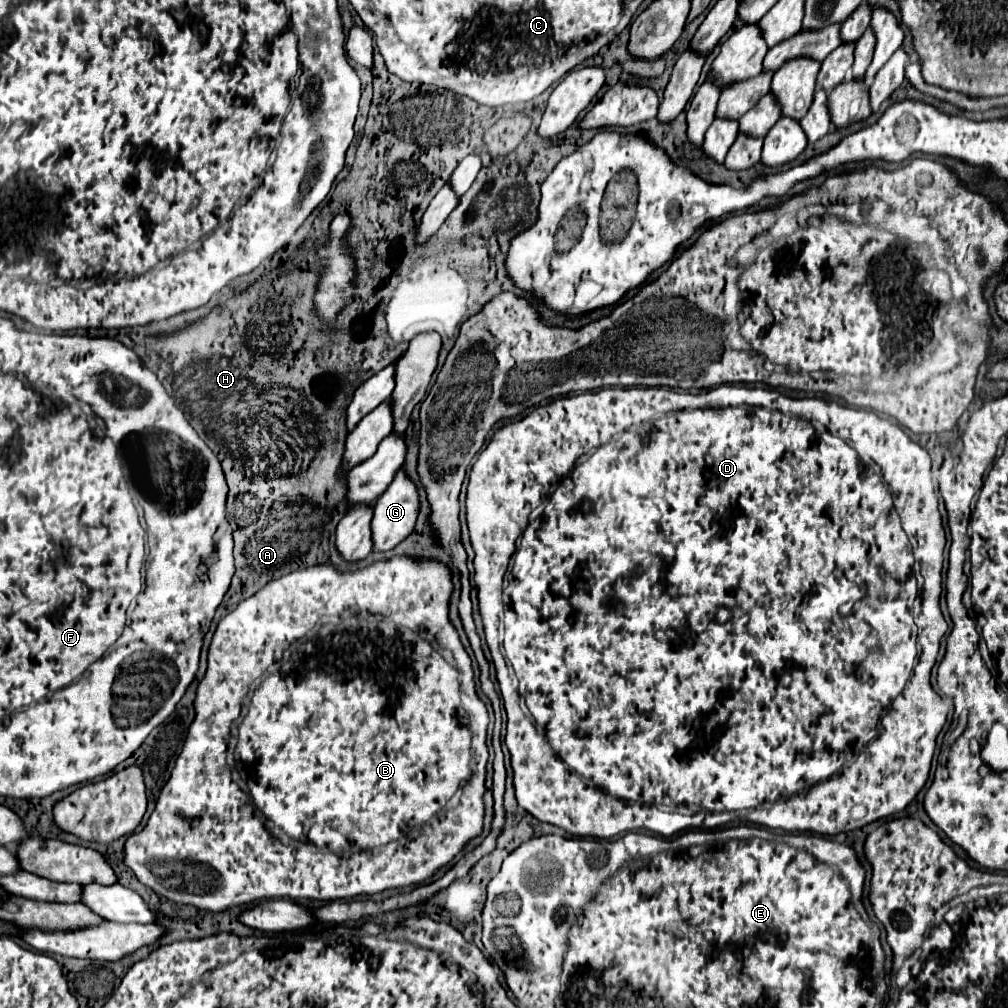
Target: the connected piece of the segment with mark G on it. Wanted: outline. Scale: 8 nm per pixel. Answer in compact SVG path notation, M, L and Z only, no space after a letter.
M398 470L394 480L390 482L390 486L386 488L386 492L382 496L378 496L378 500L374 502L374 518L372 518L374 548L380 552L386 552L386 550L392 550L396 544L400 544L414 530L418 514L420 514L418 488L410 480L406 470Z

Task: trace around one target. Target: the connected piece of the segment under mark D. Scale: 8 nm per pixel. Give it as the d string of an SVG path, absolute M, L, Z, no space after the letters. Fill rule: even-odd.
M726 383L726 384L722 384L722 385L720 385L720 386L718 386L718 387L716 387L716 388L714 388L714 389L710 389L710 390L708 390L708 391L705 391L705 392L699 392L699 393L696 393L696 394L694 394L694 393L690 393L690 392L688 392L688 391L682 391L682 392L681 392L681 391L680 391L680 390L674 390L674 389L672 389L672 388L666 388L666 387L660 387L660 386L657 386L657 387L645 387L645 386L631 386L631 387L623 387L623 386L611 386L611 387L606 387L606 388L602 388L602 390L598 390L598 392L584 392L584 394L576 394L576 396L568 396L568 398L556 398L556 400L554 400L554 402L550 402L550 404L546 404L546 406L538 406L538 408L536 408L536 410L532 410L532 412L530 412L530 414L528 414L528 416L526 416L526 418L524 418L524 420L512 420L512 422L506 422L506 424L504 424L504 426L500 426L500 428L498 428L498 430L496 430L496 432L494 432L494 436L492 436L492 440L490 440L490 444L488 444L488 446L486 446L486 448L484 448L484 450L482 450L482 454L480 454L480 456L478 456L478 460L476 460L476 462L474 462L474 466L472 466L472 472L470 472L470 482L468 482L468 496L466 496L466 520L468 520L468 530L470 530L470 540L471 540L471 543L472 543L472 546L473 546L473 549L474 549L474 552L475 552L475 556L474 556L474 561L473 561L473 563L474 563L474 568L476 568L476 576L474 576L474 580L476 580L476 586L478 586L478 602L480 602L480 614L482 614L482 622L484 622L484 634L486 634L486 642L488 642L488 647L489 647L489 649L490 649L490 654L492 654L492 662L494 662L494 666L496 666L496 678L498 678L498 682L500 682L500 688L502 688L502 700L504 700L504 708L506 708L506 714L508 714L508 730L506 730L506 738L504 738L504 742L506 742L506 746L508 746L508 750L510 750L510 756L512 756L512 758L510 758L510 760L512 760L512 768L514 768L514 788L516 788L516 800L518 800L518 804L520 804L520 806L522 806L522 808L524 808L524 810L526 810L526 812L530 812L530 814L532 814L532 816L534 816L534 818L538 818L538 820L540 820L540 822L548 822L548 824L554 824L554 826L558 826L558 828L562 828L562 830L566 830L566 832L568 832L568 834L572 834L572 836L582 836L582 838L614 838L614 836L618 836L618 834L624 834L624 832L636 832L636 830L648 830L648 832L656 832L656 834L660 834L660 836L666 836L666 838L670 838L670 836L674 836L674 834L680 834L680 832L684 832L684 830L710 830L710 828L712 828L712 830L714 830L714 828L720 828L720 826L726 826L726 824L730 824L730 822L752 822L752 824L758 824L758 826L766 826L766 828L770 828L770 830L784 830L784 832L816 832L816 834L826 834L826 836L832 836L832 834L840 834L840 832L848 832L848 830L856 830L856 828L862 828L862 827L863 827L863 826L865 826L865 825L867 825L867 824L868 824L868 822L874 822L874 820L878 820L878 818L884 818L884 816L890 816L890 814L894 814L894 812L898 812L898 810L902 810L902 808L906 808L906 806L908 806L908 804L910 804L910 802L912 802L912 800L914 800L914 796L916 796L916 795L917 795L917 794L918 794L918 792L920 792L920 788L922 788L922 786L924 786L924 784L926 784L926 780L928 780L928 774L930 774L930 764L932 764L932 754L934 754L934 748L936 748L936 738L938 738L938 734L940 734L940 730L942 730L942 726L944 726L944 724L945 724L945 723L946 723L946 714L948 714L948 713L949 713L949 709L950 709L950 699L947 699L947 700L946 700L946 698L942 698L942 696L940 696L940 694L938 694L938 692L936 692L936 690L934 690L934 688L932 688L932 684L930 684L930 670L932 670L932 668L933 668L933 667L934 667L934 665L935 665L935 664L936 664L936 662L937 662L937 657L938 657L938 652L939 652L939 648L940 648L940 640L942 640L942 636L944 636L944 632L946 632L946 630L948 630L948 624L946 624L946 622L944 622L944 618L942 618L942 612L940 612L940 592L942 592L942 588L940 588L940 570L942 570L942 552L944 552L944 546L946 546L946 536L944 536L944 528L942 528L942 516L940 516L940 512L938 512L938 500L936 500L936 494L934 494L934 486L932 486L932 476L930 476L930 456L928 456L928 452L926 452L926 450L924 450L924 448L920 448L920 446L918 446L918 444L916 444L916 442L912 442L912 440L910 440L910 438L908 438L908 435L906 435L906 433L905 433L905 432L904 432L904 430L902 430L902 428L900 428L900 426L898 426L898 424L894 424L894 422L890 422L890 420L884 420L884 418L878 418L878 416L876 416L876 414L874 414L874 412L868 412L868 410L860 410L860 408L848 408L848 406L838 406L838 404L832 404L832 402L828 402L828 401L826 401L826 400L825 400L825 399L823 399L823 398L822 398L822 399L820 399L820 398L798 398L798 399L797 399L797 398L792 398L792 397L789 397L789 396L786 396L786 395L783 395L783 394L782 394L782 393L781 393L781 392L780 392L780 393L779 393L779 391L776 391L776 390L772 390L772 391L770 391L770 390L768 390L768 389L762 389L762 388L758 388L758 387L749 387L749 386L746 386L746 385L732 385L732 384L729 384L729 383ZM544 502L546 502L546 506L544 506L544 512L542 512L542 514L540 514L540 516L538 516L538 518L536 518L536 520L532 520L532 522L530 522L530 512L532 512L532 510L534 510L534 508L538 508L538 506L540 506L540 504L544 504ZM520 534L522 534L522 544L520 544L520 548L518 548L518 552L516 552L516 560L514 560L514 572L510 572L510 578L508 578L508 588L504 588L504 592L502 592L502 590L503 590L503 581L504 581L504 574L506 574L506 572L507 572L507 569L508 569L508 562L510 562L510 556L512 556L512 554L514 554L514 544L516 544L516 538L518 538L518 536L520 536ZM503 640L504 640L504 648L506 648L506 656L508 656L508 660L510 660L510 662L512 662L512 668L514 668L514 672L516 672L516 674L512 674L512 672L510 672L510 664L507 664L507 662L506 662L506 656L505 656L505 654L504 654L504 651L503 651L503 649L502 649L502 648L503 648ZM520 696L522 696L522 698L524 698L524 702L526 702L526 708L528 708L528 710L530 710L530 712L526 712L526 710L524 710L524 708L522 708L522 706L520 706ZM680 806L682 806L682 808L688 808L688 810L690 810L690 812L692 812L692 814L694 814L694 812L698 812L698 814L696 814L696 816L680 816Z

